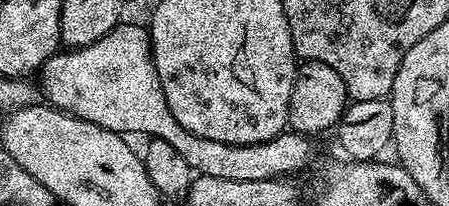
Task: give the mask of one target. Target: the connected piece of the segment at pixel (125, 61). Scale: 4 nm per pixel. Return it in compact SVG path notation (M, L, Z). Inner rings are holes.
M125 21L114 27L102 40L89 46L64 48L51 54L38 71L38 90L57 110L73 114L87 122L98 124L121 136L140 133L146 138L158 138L181 153L197 175L228 180L258 180L282 178L302 169L312 154L307 135L286 130L284 133L256 145L228 145L221 141L194 136L178 123L166 104L165 92L154 67L151 33Z

